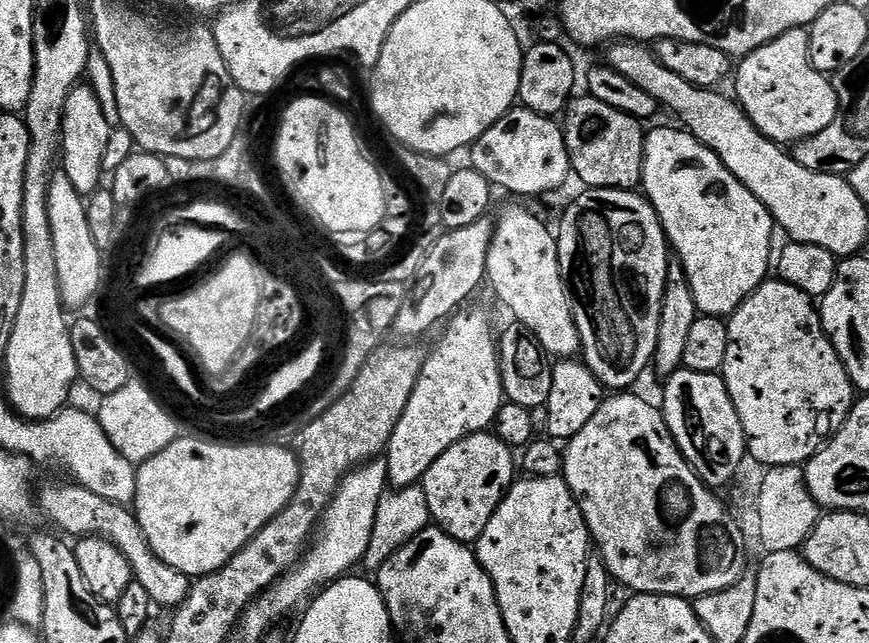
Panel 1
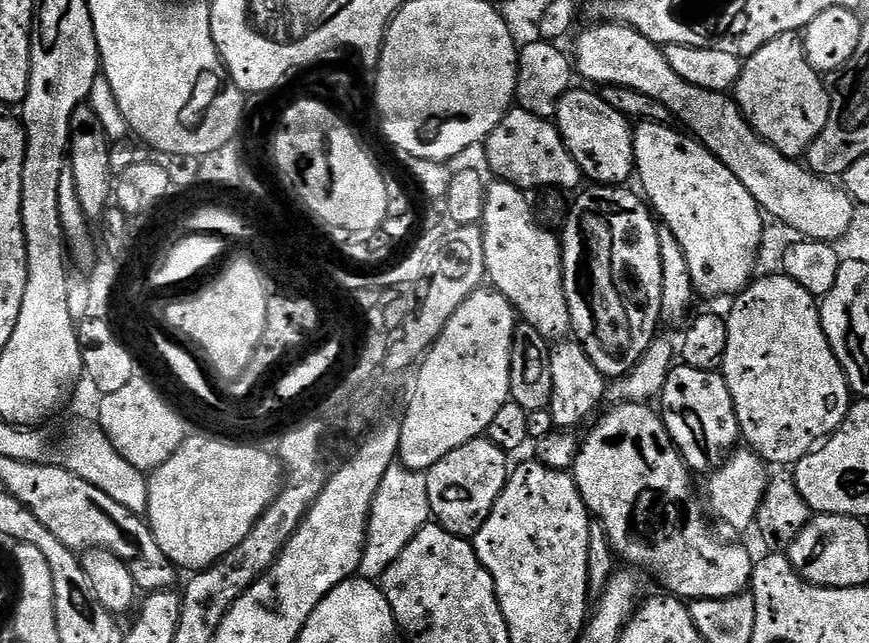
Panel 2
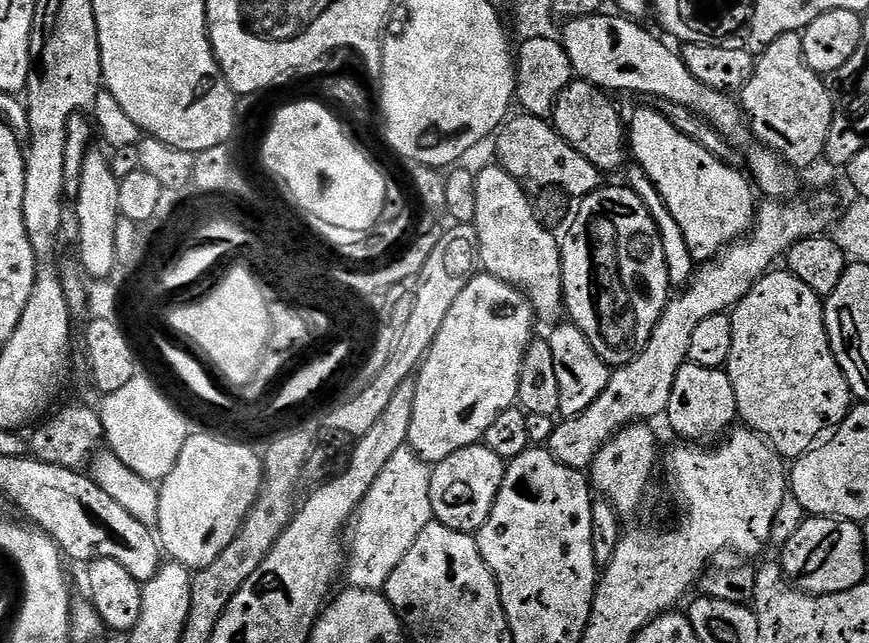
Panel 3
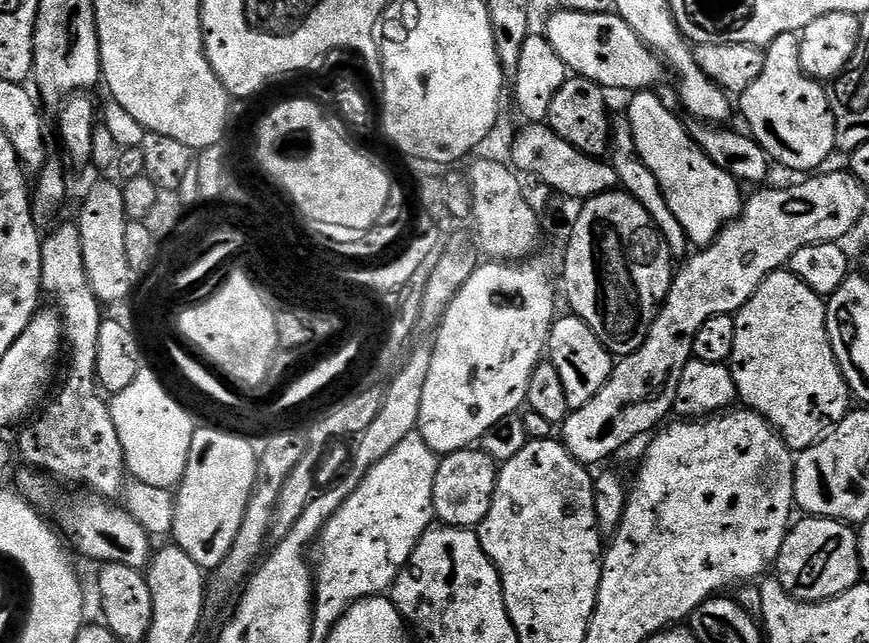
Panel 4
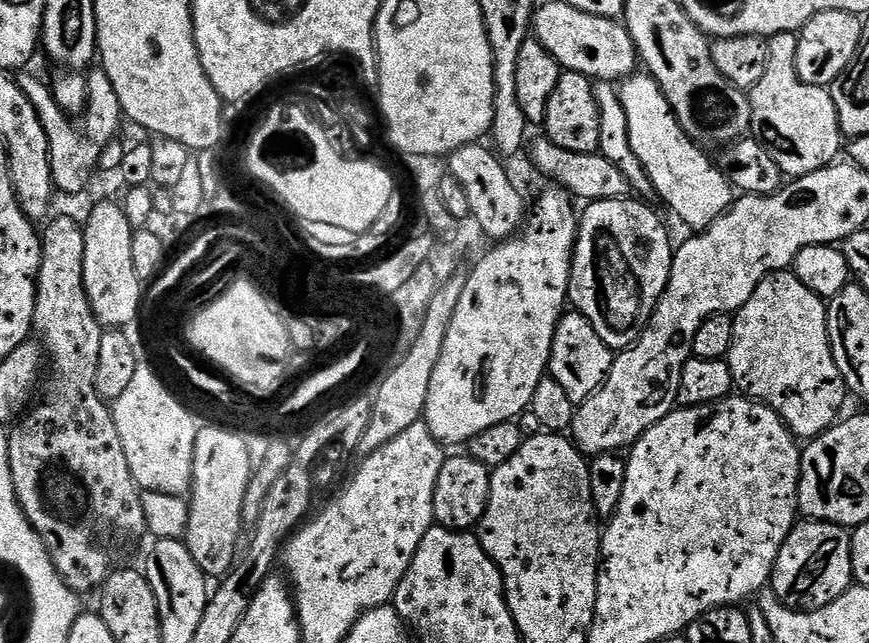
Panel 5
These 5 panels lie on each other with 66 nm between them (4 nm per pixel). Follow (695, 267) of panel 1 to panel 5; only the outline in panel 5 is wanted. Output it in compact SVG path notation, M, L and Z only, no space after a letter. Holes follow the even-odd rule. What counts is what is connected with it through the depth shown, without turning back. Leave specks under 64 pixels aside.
M633 74L623 81L618 88L622 106L625 108L626 118L629 119L629 140L638 161L645 168L646 174L653 184L657 197L668 203L668 208L685 224L688 230L703 230L728 211L734 203L734 189L732 183L724 177L724 173L707 156L705 149L696 141L690 139L682 130L672 112L670 102L661 92L658 82L647 74Z

